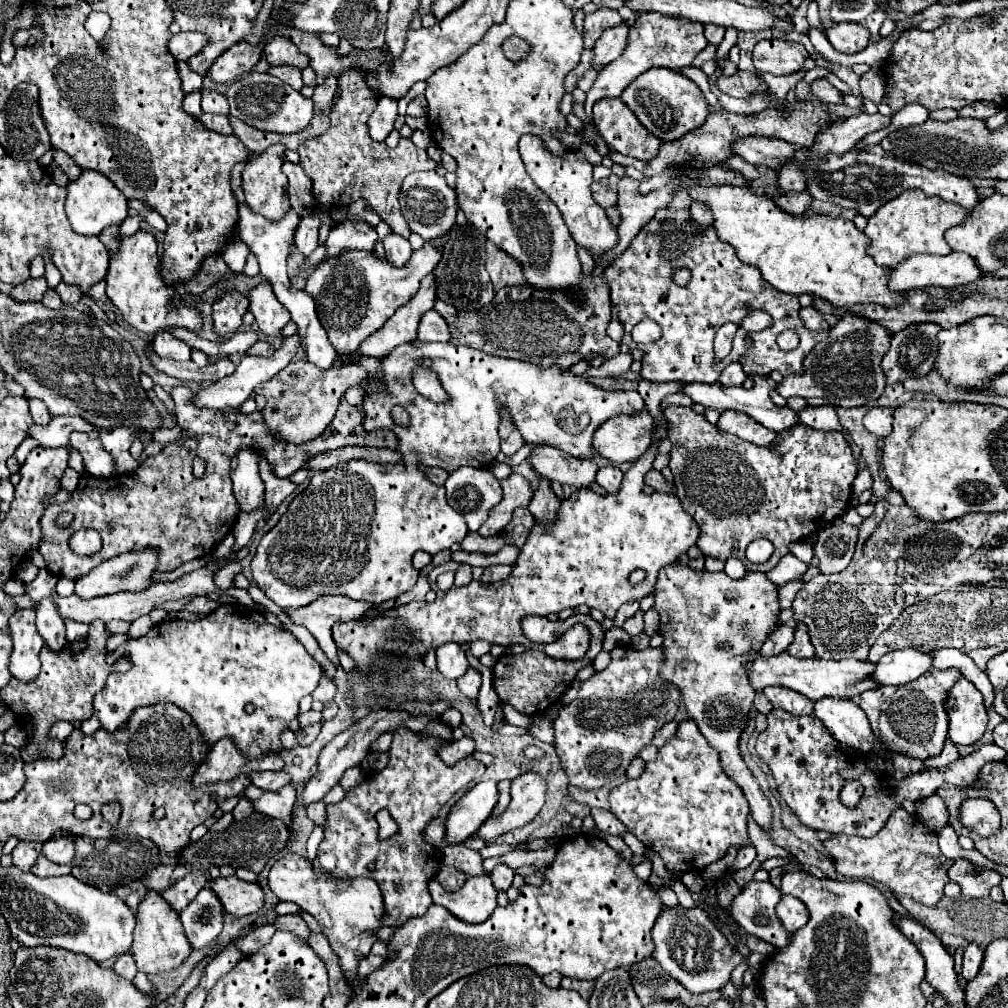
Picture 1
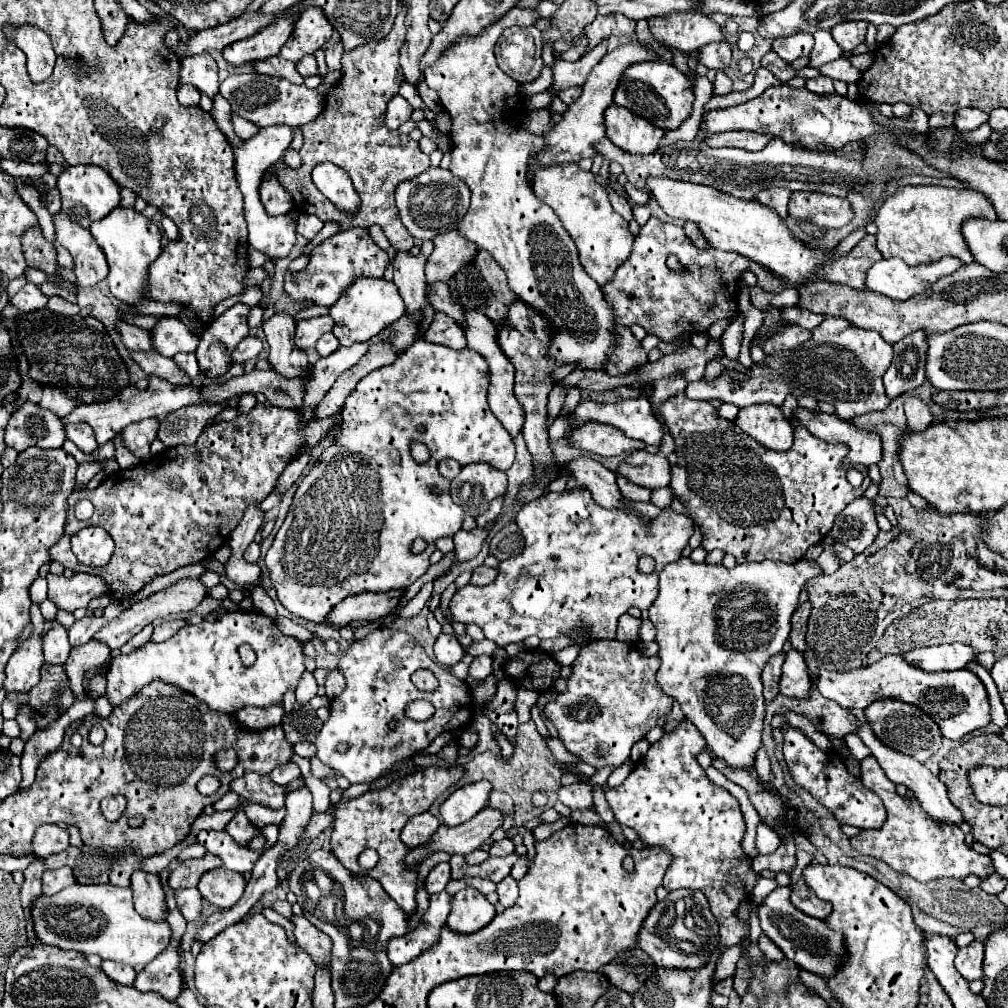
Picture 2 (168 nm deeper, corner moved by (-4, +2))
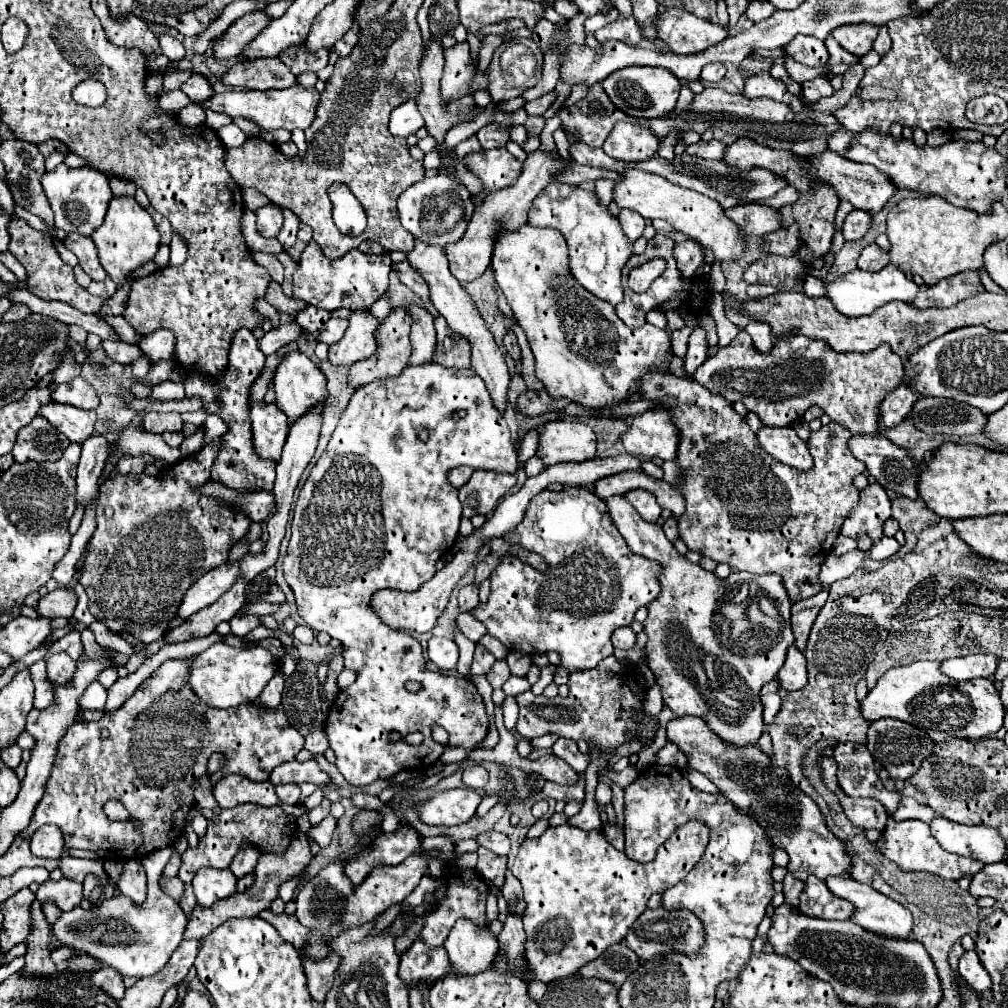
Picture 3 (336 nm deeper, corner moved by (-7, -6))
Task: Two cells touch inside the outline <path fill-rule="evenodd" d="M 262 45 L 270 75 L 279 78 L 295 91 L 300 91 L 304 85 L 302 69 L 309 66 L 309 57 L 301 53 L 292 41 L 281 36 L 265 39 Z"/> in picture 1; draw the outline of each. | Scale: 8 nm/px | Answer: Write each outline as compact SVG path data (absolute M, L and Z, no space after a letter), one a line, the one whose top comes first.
M274 35L271 40L262 43L265 59L269 66L278 67L289 65L298 69L309 66L309 57L300 52L297 45L281 36Z
M283 65L278 67L269 66L268 72L283 81L284 84L289 85L295 91L300 91L304 83L302 81L302 69L293 66Z

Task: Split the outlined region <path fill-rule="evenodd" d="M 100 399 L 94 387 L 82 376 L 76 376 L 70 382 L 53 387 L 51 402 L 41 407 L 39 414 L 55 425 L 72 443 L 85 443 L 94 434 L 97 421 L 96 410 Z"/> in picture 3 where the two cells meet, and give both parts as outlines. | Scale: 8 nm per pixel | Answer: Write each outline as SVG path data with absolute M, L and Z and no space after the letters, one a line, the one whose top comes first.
M76 376L70 382L53 387L51 402L86 410L95 410L100 406L94 387L82 376Z
M49 402L39 412L55 425L72 443L85 443L94 434L96 410L78 409L60 403Z

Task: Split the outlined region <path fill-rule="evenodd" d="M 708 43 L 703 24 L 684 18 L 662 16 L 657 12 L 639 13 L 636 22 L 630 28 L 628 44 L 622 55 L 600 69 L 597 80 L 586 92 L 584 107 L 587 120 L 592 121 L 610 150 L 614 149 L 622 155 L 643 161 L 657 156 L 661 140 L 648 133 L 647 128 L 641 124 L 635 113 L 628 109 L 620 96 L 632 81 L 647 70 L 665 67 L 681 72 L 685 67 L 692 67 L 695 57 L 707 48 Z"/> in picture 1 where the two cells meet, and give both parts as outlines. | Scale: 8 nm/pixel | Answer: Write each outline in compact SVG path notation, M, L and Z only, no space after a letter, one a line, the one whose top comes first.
M657 12L639 13L636 22L630 28L628 44L622 55L600 69L597 80L586 92L584 107L587 120L592 120L592 108L595 102L603 98L620 97L623 90L645 71L665 67L681 72L685 67L692 67L695 57L707 48L708 43L703 24L684 18L662 16Z
M620 97L603 98L603 100L595 102L592 108L591 121L610 150L614 149L622 155L629 155L629 157L643 161L649 161L657 156L662 144L661 140L652 133L648 133L647 128L641 124L635 113L628 109Z

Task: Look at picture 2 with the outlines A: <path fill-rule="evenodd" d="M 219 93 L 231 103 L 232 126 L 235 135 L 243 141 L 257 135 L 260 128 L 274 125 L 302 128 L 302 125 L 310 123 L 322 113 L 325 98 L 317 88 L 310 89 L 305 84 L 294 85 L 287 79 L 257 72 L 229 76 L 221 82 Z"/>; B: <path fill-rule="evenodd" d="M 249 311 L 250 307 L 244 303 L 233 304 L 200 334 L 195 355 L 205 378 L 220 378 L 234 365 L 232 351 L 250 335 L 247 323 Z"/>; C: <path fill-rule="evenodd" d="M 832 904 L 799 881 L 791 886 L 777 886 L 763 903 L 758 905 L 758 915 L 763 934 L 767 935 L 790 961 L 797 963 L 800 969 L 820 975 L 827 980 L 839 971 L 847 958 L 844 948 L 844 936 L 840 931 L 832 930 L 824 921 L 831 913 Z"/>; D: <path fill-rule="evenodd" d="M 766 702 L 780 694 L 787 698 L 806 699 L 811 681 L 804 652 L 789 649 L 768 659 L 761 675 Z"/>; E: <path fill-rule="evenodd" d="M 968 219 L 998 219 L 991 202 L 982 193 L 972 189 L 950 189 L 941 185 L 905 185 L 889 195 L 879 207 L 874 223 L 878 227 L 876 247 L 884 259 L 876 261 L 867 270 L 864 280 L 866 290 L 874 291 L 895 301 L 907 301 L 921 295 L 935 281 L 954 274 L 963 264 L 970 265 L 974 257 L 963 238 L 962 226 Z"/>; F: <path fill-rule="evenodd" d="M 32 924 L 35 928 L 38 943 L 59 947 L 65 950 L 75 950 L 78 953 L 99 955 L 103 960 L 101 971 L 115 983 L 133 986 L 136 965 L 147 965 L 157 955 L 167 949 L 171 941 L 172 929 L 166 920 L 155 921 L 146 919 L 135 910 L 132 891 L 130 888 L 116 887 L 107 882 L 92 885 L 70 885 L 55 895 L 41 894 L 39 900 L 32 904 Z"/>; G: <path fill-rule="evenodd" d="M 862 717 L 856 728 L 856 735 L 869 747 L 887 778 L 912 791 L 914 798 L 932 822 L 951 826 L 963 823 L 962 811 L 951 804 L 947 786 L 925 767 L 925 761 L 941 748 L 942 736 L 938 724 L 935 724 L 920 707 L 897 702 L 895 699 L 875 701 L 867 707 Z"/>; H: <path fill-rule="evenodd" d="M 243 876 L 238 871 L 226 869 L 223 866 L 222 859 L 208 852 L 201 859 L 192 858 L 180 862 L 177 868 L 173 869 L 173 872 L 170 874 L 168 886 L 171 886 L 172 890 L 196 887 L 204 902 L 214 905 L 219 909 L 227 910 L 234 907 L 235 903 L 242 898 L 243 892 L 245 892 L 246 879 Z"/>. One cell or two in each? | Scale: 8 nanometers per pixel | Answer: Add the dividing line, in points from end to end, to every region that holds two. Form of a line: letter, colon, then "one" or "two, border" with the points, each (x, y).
A: two, border (232, 113), (235, 112), (241, 117), (246, 118), (259, 128)
B: one
C: two, border (791, 886), (789, 899), (804, 913), (823, 920)
D: two, border (785, 653), (778, 682), (779, 694)
E: two, border (884, 259), (896, 256), (911, 266), (934, 262), (943, 257), (955, 257), (963, 263)
F: two, border (103, 960), (109, 959), (124, 962), (133, 968)
G: two, border (862, 718), (872, 732), (886, 746), (903, 752), (924, 764)
H: two, border (222, 866), (207, 870), (198, 879), (196, 886)

